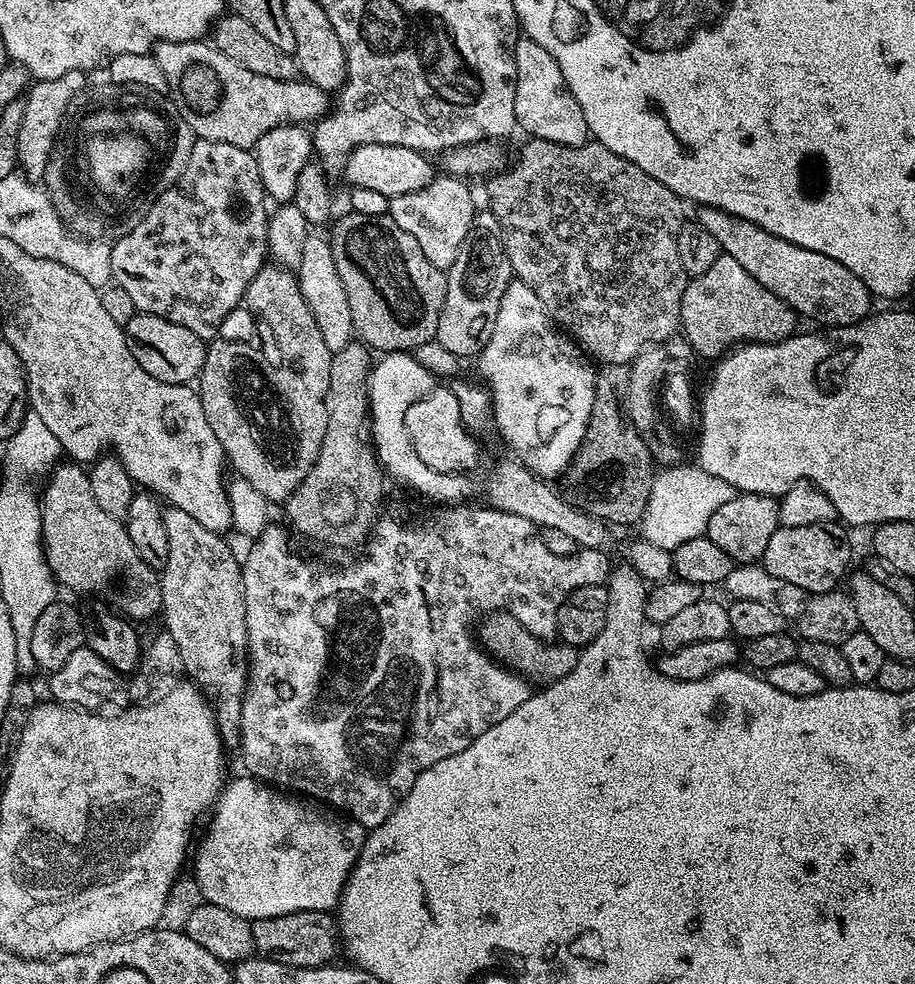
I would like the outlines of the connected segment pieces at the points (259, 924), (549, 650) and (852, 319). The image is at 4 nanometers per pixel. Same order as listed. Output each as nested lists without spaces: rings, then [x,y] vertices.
[[[291,912],[274,918],[251,921],[253,946],[265,960],[282,962],[291,968],[322,968],[333,963],[336,955],[341,955],[342,941],[338,931],[338,920],[332,912]]]
[[[493,612],[485,615],[481,620],[484,621],[480,624],[480,632],[478,628],[478,640],[483,651],[529,681],[561,680],[574,670],[577,649],[571,648],[568,644],[540,640],[534,634],[530,634],[530,630],[526,630],[526,626],[522,626],[522,622],[518,622],[518,618],[514,618],[509,612]]]
[[[701,207],[699,212],[698,223],[714,234],[721,253],[735,258],[742,270],[754,278],[754,282],[766,286],[770,294],[782,298],[782,302],[794,309],[797,317],[804,319],[805,316],[816,324],[836,328],[828,330],[843,330],[859,324],[873,311],[874,296],[864,285],[865,277],[854,274],[842,262],[826,254],[818,254],[818,250],[806,250],[794,242],[786,242],[786,238],[778,238],[762,230],[762,226],[721,208]]]

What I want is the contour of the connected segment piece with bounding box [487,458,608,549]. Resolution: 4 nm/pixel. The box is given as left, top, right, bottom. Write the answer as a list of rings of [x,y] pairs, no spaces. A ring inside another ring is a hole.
[[[507,458],[492,472],[492,477],[488,480],[488,500],[487,503],[499,512],[509,512],[518,514],[518,518],[526,518],[530,523],[536,525],[537,529],[562,530],[569,538],[574,538],[574,542],[580,548],[605,547],[608,536],[604,533],[606,529],[605,521],[599,520],[596,516],[586,514],[582,509],[575,508],[568,503],[559,491],[552,489],[553,485],[547,480],[541,480],[524,467],[519,460]]]

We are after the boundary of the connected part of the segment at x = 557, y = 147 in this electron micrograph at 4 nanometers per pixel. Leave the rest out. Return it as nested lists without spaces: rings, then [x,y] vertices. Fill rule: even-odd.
[[[535,138],[529,139],[527,142],[529,144],[521,146],[520,153],[517,154],[516,161],[513,164],[511,161],[507,167],[495,173],[487,181],[487,184],[489,183],[487,207],[500,223],[504,249],[508,255],[508,261],[515,279],[520,280],[526,286],[530,286],[530,290],[534,290],[534,294],[538,294],[538,302],[542,302],[542,306],[548,311],[553,321],[567,335],[571,336],[593,361],[599,362],[601,365],[629,365],[647,344],[667,341],[667,336],[672,336],[675,332],[677,335],[680,328],[682,294],[684,287],[689,282],[689,277],[685,276],[682,270],[682,262],[678,259],[678,230],[686,222],[686,216],[684,216],[685,201],[672,193],[666,186],[662,186],[662,182],[658,182],[658,178],[650,178],[650,174],[638,170],[638,166],[634,162],[630,162],[621,156],[615,156],[609,148],[601,144],[589,142],[582,146],[562,146],[558,142],[546,142]],[[556,156],[600,156],[600,168],[584,168],[581,172],[568,172],[560,180],[560,168],[556,165]],[[575,191],[580,192],[580,201],[577,204]],[[576,208],[580,211],[582,219],[596,220],[596,225],[593,228],[583,228],[580,224],[568,224],[575,218]]]

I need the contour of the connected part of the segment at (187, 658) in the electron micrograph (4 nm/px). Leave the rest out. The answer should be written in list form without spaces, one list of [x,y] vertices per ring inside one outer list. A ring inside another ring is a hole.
[[[171,506],[164,508],[166,538],[170,542],[170,554],[159,573],[162,590],[162,617],[166,633],[177,643],[182,656],[184,671],[191,683],[206,690],[216,714],[216,726],[225,745],[236,746],[240,742],[240,719],[244,689],[248,687],[248,635],[246,634],[246,594],[241,561],[236,560],[225,537],[206,530],[198,518],[190,518],[186,510]]]

